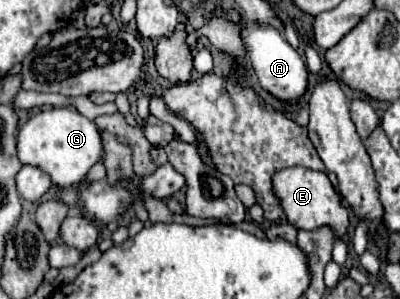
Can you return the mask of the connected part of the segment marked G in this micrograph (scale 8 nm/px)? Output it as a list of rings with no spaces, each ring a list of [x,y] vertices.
[[[47,108],[33,114],[17,134],[17,156],[21,164],[31,164],[47,172],[57,186],[77,184],[87,170],[101,160],[103,144],[95,124],[75,108]]]

